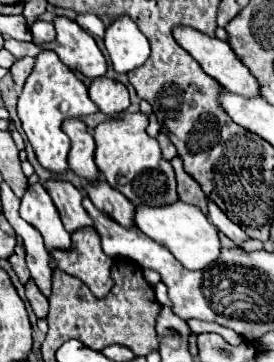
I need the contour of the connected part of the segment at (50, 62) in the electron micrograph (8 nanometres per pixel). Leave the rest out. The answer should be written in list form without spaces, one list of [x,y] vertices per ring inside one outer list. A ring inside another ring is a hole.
[[[41,50],[41,54],[35,58],[35,66],[31,76],[25,82],[23,92],[19,94],[17,112],[21,118],[23,132],[27,134],[39,162],[43,168],[61,174],[67,166],[67,154],[69,154],[69,138],[61,130],[63,120],[67,118],[79,118],[97,112],[99,108],[91,102],[87,86],[77,78],[77,74],[61,62],[61,58],[53,50]]]

